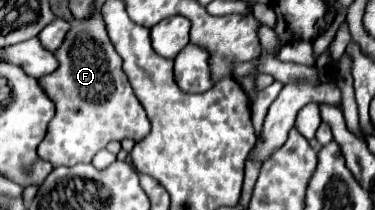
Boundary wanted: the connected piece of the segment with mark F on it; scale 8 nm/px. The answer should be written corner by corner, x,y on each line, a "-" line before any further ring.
96,16
96,20
84,20
84,24
74,22
64,44
60,46
60,52
54,52
60,60
60,68
54,72
54,76
44,76
40,82
44,90
52,96
56,104
56,116
52,118
52,124
48,126
48,134
42,140
42,144
37,148
40,160
50,162
54,168
56,166
74,166
80,162
90,162
94,154
102,148
106,148
108,142
112,140
124,140
132,138
134,142
142,140
150,132
150,122
148,116
142,108
142,104
136,100
128,78
122,72
120,56
112,48
112,42
108,40
104,20

